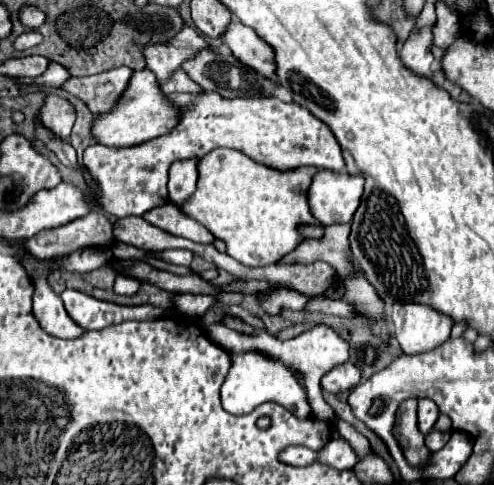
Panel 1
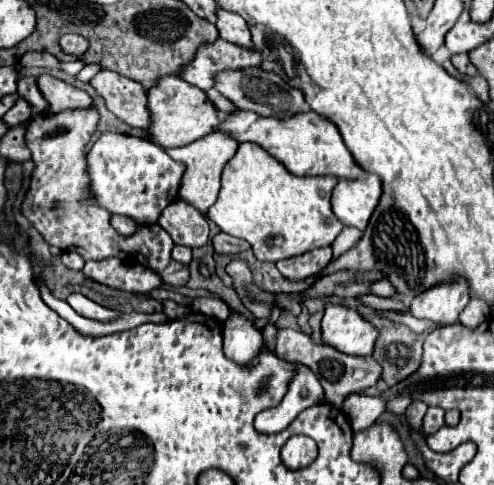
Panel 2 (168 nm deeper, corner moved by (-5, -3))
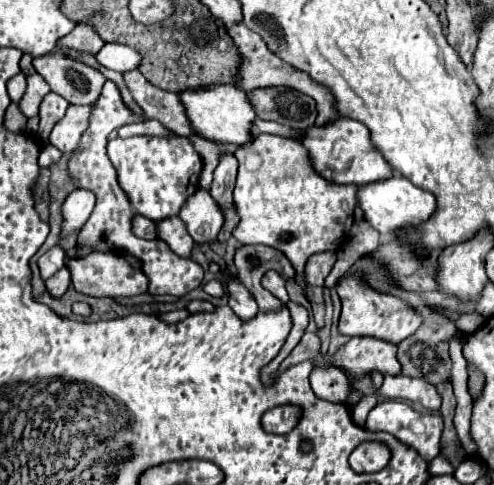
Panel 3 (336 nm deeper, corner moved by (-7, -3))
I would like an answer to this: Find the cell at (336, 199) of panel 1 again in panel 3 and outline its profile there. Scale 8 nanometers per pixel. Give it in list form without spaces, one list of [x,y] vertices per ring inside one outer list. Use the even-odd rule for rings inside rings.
[[[395,174],[391,178],[361,186],[357,190],[357,206],[363,210],[365,222],[369,222],[375,230],[379,230],[381,234],[393,234],[395,228],[425,222],[435,210],[435,196],[427,190],[413,186],[407,178]]]

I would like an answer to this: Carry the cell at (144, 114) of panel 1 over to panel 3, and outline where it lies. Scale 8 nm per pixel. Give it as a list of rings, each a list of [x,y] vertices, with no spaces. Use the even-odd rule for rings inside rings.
[[[231,84],[199,86],[195,90],[179,92],[179,100],[181,100],[187,120],[197,136],[211,140],[211,142],[233,142],[233,144],[249,142],[251,122],[257,116],[253,112],[253,106],[247,100],[247,92],[243,92]]]

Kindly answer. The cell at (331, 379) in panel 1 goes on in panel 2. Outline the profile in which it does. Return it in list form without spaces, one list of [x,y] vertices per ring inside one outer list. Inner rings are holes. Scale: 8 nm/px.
[[[279,330],[277,336],[277,356],[281,360],[287,362],[299,362],[303,366],[307,366],[323,384],[325,390],[325,398],[331,406],[339,406],[343,404],[343,398],[347,398],[347,394],[353,392],[361,392],[369,386],[375,386],[377,380],[381,378],[381,364],[373,358],[373,356],[351,356],[351,354],[343,354],[339,350],[335,350],[333,346],[321,346],[315,344],[311,340],[311,336],[299,332],[299,330]]]

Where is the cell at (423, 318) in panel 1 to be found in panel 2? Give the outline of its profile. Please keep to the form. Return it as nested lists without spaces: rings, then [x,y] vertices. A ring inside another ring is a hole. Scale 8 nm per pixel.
[[[455,276],[449,282],[435,284],[433,288],[421,292],[411,302],[411,314],[417,318],[431,318],[439,324],[457,322],[461,310],[467,306],[471,298],[471,286],[465,278]]]

